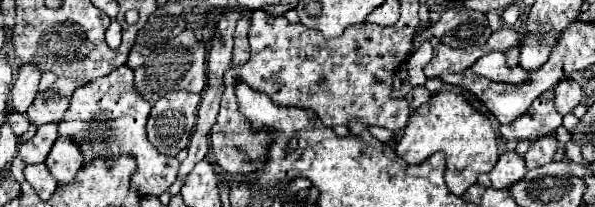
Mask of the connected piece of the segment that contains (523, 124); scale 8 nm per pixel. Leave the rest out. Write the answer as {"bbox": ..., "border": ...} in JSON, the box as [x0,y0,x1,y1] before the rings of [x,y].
{"bbox":[499,90,563,140],"border":[[[547,90],[527,108],[523,116],[515,122],[505,124],[499,128],[501,138],[509,140],[537,140],[545,134],[553,134],[561,126],[563,116],[555,110],[553,104],[553,90]]]}

